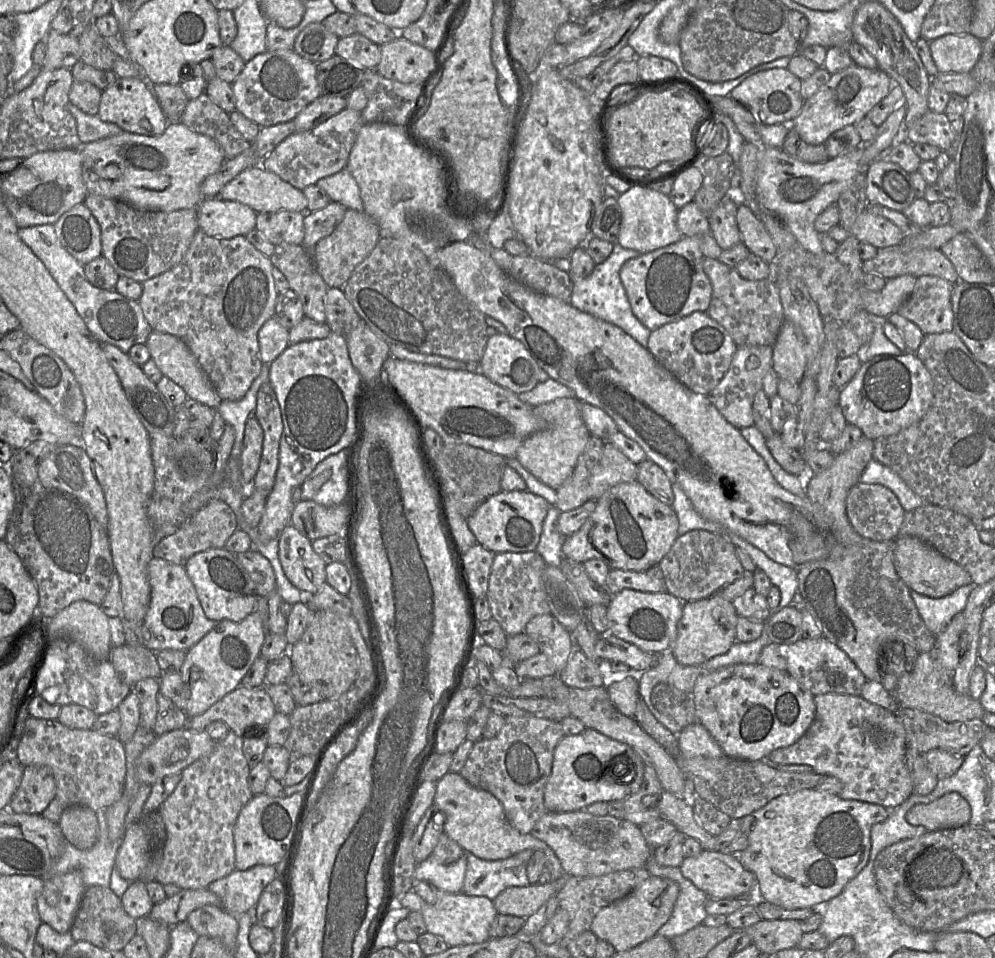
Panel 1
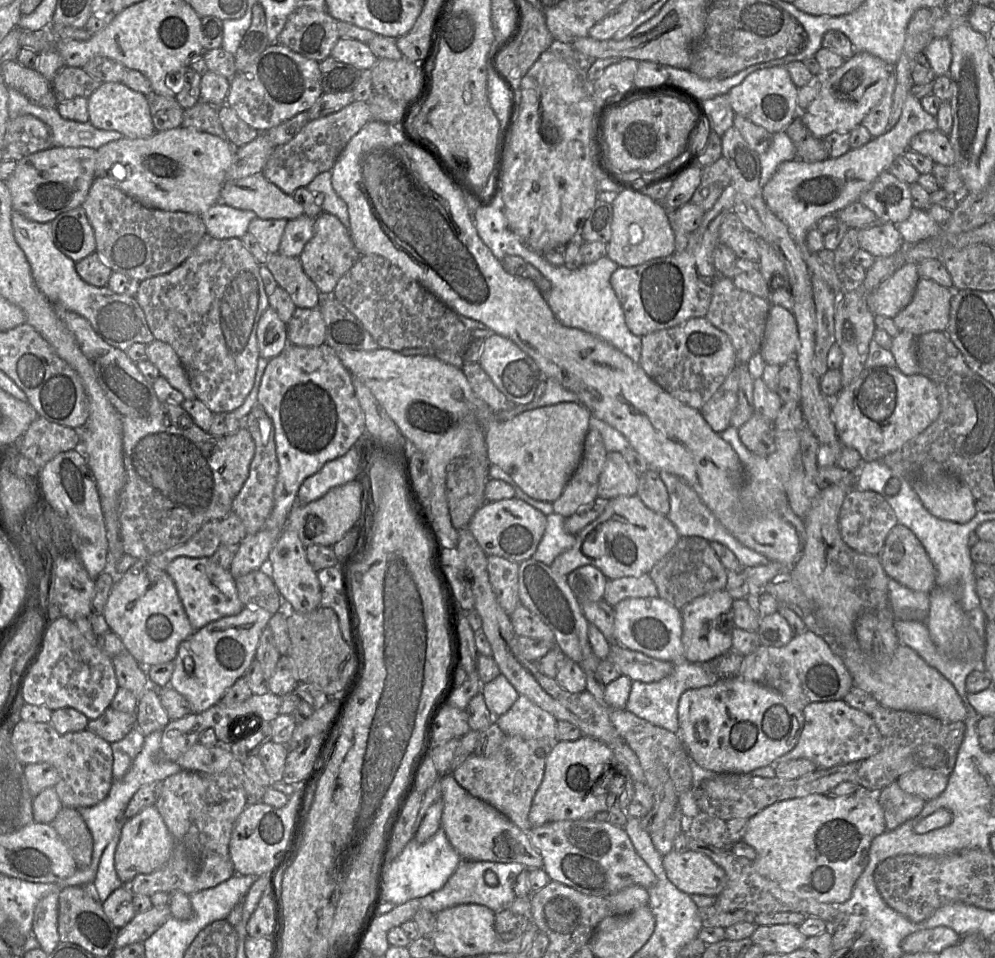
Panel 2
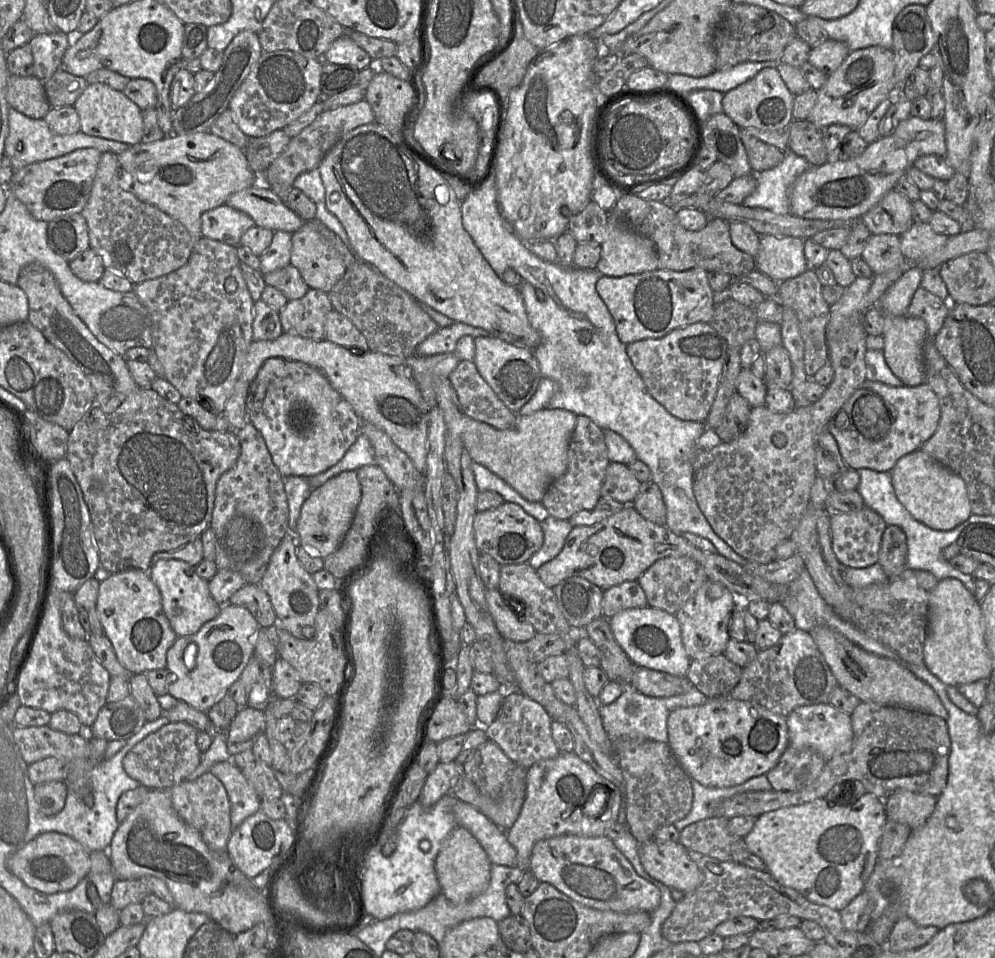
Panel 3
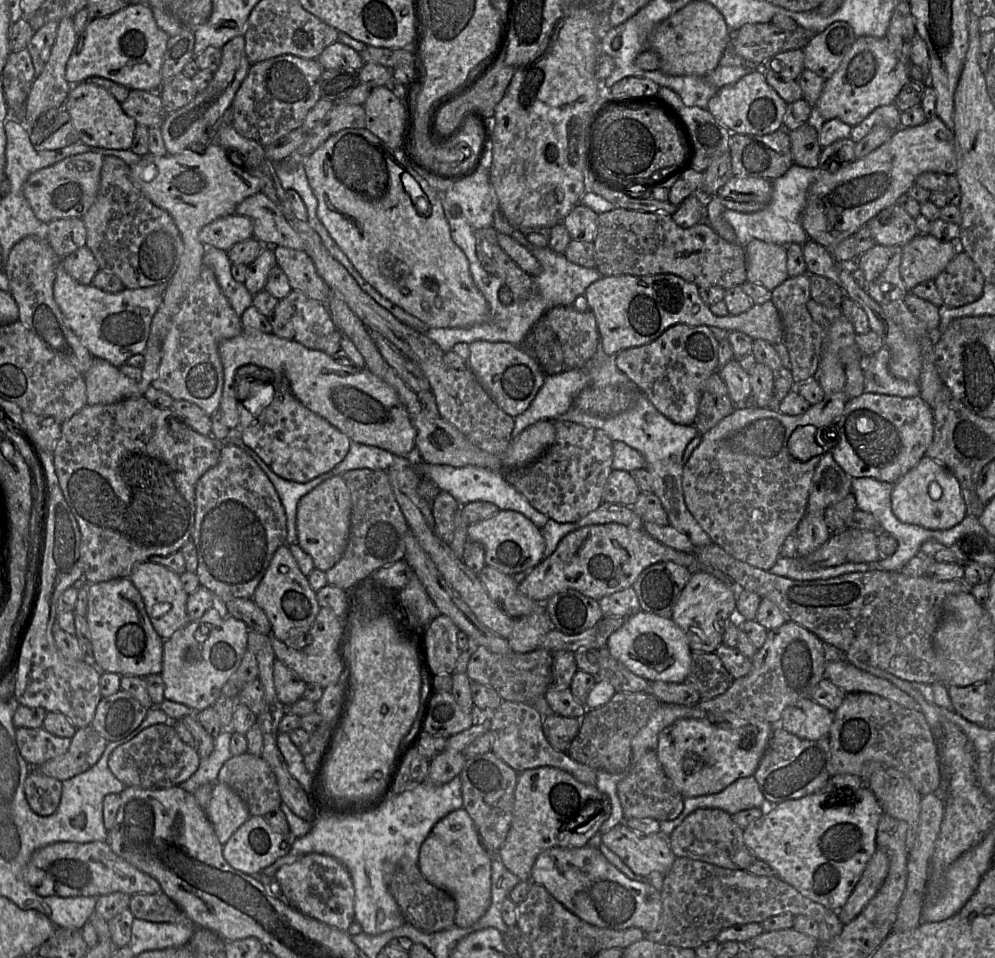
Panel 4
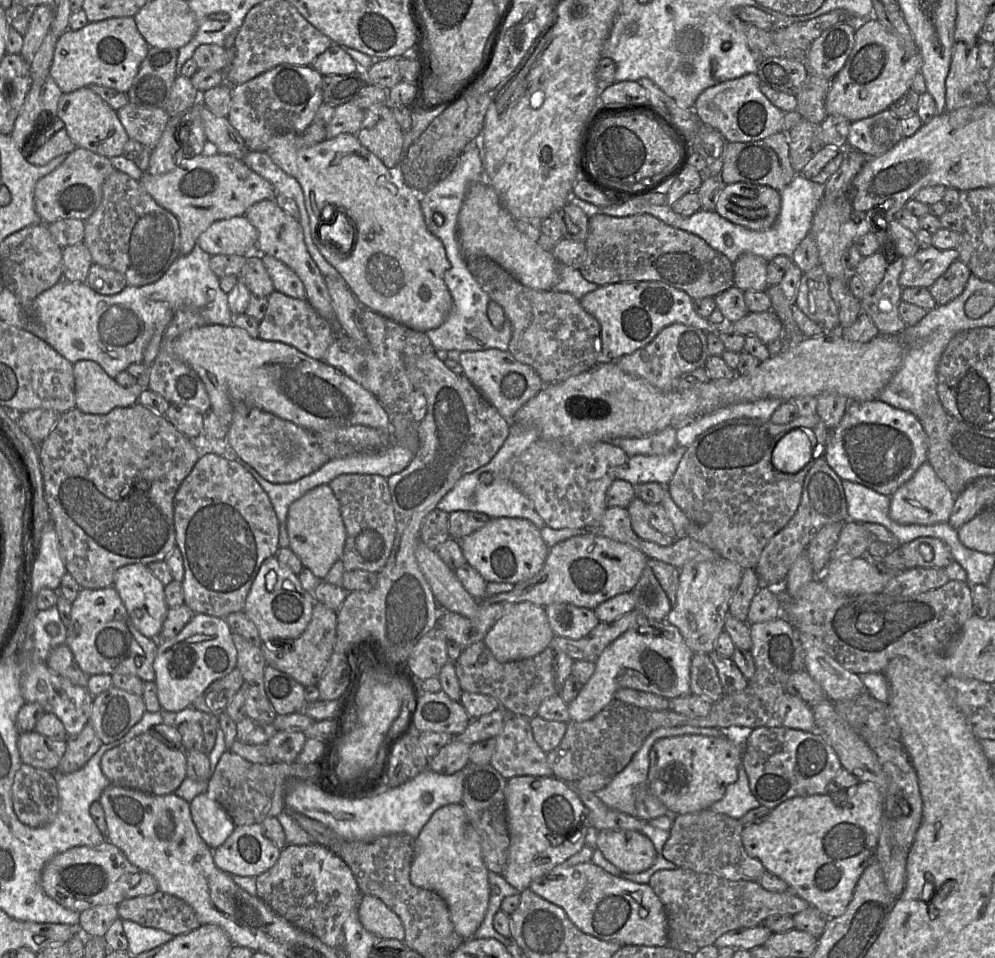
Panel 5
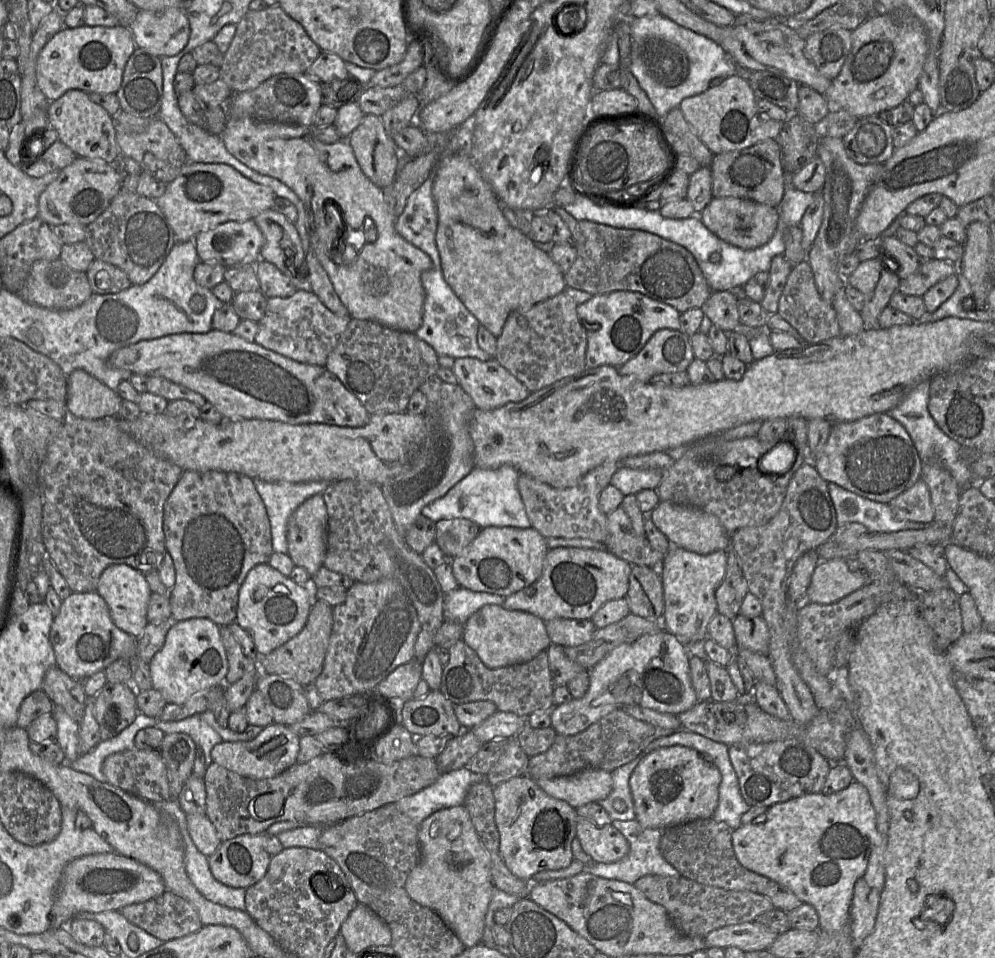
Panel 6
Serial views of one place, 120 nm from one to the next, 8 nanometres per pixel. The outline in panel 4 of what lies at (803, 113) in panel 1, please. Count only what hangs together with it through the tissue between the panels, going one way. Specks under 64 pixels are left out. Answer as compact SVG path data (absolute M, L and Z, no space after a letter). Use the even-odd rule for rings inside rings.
M886 36L857 37L839 67L825 81L814 106L814 121L839 119L852 127L859 124L877 107L894 102L910 79L910 65L898 58Z

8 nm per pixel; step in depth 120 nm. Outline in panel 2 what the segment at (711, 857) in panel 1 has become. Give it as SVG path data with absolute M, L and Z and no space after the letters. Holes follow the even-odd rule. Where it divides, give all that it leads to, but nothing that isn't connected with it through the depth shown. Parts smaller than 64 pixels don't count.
M672 850L662 856L667 878L688 895L717 896L726 885L725 871L708 856Z

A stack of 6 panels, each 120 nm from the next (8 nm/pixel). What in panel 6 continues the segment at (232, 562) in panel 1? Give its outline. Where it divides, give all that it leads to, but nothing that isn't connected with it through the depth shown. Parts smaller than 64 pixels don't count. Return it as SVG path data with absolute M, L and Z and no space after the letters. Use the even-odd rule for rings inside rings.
M126 564L110 565L102 572L96 592L105 600L111 619L120 630L134 638L142 635L148 624L146 613L152 594L145 575Z

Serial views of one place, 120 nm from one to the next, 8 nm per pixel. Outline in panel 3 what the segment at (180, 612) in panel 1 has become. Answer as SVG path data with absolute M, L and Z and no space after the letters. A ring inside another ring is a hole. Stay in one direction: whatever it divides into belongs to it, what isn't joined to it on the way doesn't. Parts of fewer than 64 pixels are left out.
M128 569L101 581L96 611L104 635L124 668L132 674L142 674L166 667L167 651L178 636L163 612L160 591L148 571Z

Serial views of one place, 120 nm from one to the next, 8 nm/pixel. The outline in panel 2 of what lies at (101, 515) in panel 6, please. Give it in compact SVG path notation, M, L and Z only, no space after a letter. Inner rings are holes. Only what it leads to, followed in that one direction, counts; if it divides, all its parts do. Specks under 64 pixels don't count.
M160 402L158 410L147 417L132 418L122 416L122 436L126 482L120 493L120 536L124 553L138 560L147 560L155 554L179 546L188 541L206 522L224 518L231 511L233 500L248 477L250 464L255 453L254 440L244 425L234 434L215 437L198 427L181 405L172 402Z

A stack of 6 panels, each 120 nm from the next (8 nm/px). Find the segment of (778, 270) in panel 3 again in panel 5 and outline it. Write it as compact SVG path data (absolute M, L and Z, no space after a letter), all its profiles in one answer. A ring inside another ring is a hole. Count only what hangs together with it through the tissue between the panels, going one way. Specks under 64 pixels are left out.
M743 253L734 262L734 286L740 290L766 291L768 261L752 253Z

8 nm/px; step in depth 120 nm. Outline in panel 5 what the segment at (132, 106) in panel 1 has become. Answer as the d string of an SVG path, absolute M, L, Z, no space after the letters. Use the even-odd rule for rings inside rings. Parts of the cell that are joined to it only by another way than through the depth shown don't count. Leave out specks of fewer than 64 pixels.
M89 87L63 94L58 102L56 117L63 121L67 134L76 147L109 159L122 155L124 146L129 140L117 112L92 92Z

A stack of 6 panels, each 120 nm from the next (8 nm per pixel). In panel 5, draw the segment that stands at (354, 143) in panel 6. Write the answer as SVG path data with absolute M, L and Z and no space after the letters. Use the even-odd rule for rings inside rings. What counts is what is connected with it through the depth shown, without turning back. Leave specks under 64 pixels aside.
M378 103L365 110L356 136L387 168L394 168L400 163L404 131L388 103Z

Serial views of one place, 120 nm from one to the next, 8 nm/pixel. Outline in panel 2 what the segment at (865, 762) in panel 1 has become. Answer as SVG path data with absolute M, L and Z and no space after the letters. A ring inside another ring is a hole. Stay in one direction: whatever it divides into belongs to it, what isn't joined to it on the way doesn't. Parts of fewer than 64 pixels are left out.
M843 699L812 702L802 711L804 726L796 745L771 765L795 759L808 759L818 769L830 768L868 758L881 748L882 737L870 714L851 707Z

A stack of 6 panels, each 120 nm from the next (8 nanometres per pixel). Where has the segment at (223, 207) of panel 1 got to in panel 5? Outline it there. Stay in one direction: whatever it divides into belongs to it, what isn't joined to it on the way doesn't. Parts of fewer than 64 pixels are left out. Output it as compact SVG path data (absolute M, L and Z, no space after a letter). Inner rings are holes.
M245 216L214 222L197 243L211 257L216 255L246 256L257 249L258 231Z

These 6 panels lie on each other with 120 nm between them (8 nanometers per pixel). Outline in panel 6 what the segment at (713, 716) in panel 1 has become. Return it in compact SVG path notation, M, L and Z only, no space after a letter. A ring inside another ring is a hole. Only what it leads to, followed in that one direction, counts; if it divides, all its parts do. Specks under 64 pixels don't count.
M676 745L654 750L640 761L629 778L635 820L644 828L663 830L671 825L710 818L718 806L721 778L716 765L695 749Z

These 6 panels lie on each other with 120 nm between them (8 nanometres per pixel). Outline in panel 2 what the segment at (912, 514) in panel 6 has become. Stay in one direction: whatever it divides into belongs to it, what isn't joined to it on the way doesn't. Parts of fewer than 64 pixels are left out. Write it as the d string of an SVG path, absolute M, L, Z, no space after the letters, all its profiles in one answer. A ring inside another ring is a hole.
M955 478L916 481L912 485L925 508L939 519L962 524L977 513L970 489Z

